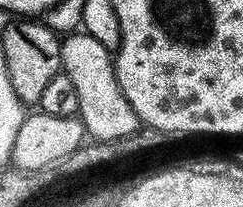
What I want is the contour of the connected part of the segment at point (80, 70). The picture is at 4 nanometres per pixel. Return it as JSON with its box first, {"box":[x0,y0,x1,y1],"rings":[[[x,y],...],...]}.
{"box":[59,31,141,141],"rings":[[[76,31],[72,37],[63,37],[59,50],[63,60],[62,72],[73,79],[81,98],[78,118],[83,122],[83,128],[88,138],[96,141],[112,141],[125,135],[135,133],[141,128],[139,117],[129,105],[129,99],[121,91],[115,74],[115,62],[112,50],[107,49],[97,39],[87,33]]]}

